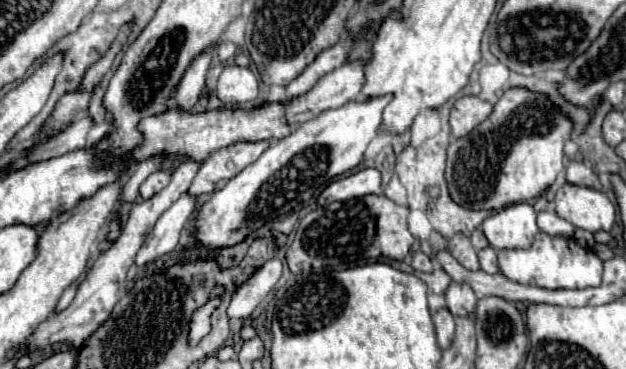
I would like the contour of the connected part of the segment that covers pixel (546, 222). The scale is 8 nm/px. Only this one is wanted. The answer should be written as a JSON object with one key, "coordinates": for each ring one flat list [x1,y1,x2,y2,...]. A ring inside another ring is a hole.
{"coordinates":[[539,212,537,214,537,226,541,232,547,232,549,236,563,236,565,240,573,238,573,232,575,232,575,226,569,224,567,220,559,218,555,212]]}

